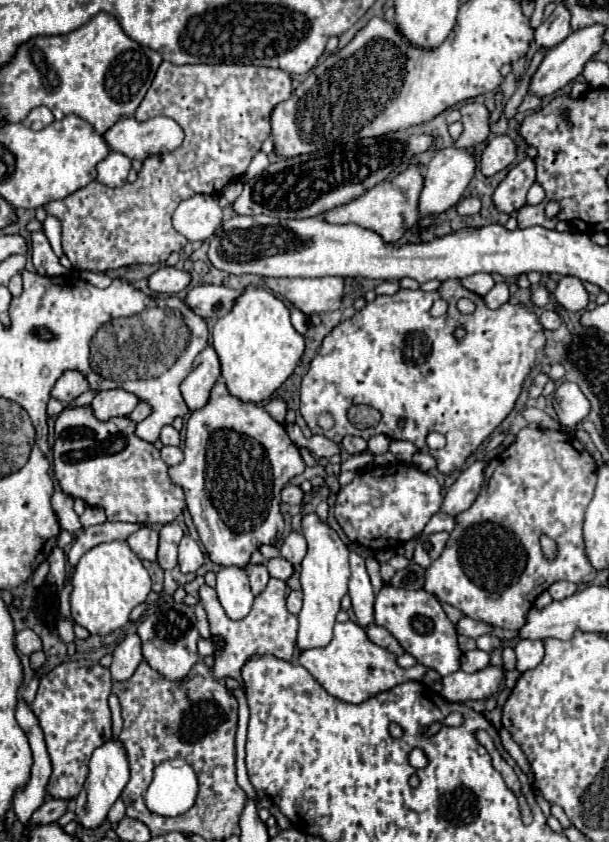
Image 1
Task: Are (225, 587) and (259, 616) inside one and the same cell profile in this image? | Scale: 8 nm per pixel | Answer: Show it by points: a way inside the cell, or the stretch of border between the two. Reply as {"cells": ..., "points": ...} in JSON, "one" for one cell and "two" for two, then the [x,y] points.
{"cells":"two","points":[[215,588],[222,609],[234,621],[241,621],[244,617],[248,616],[248,613],[252,610],[255,596]]}

